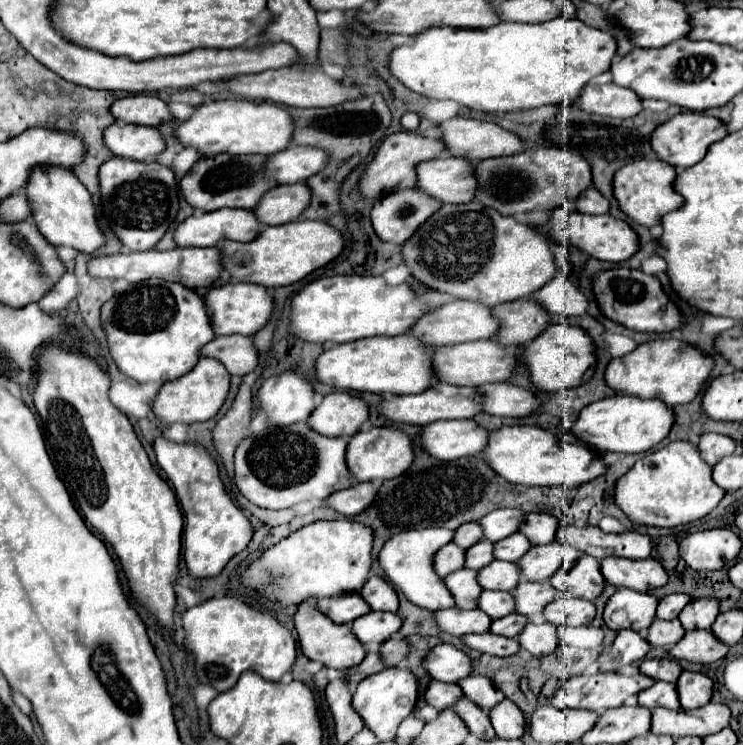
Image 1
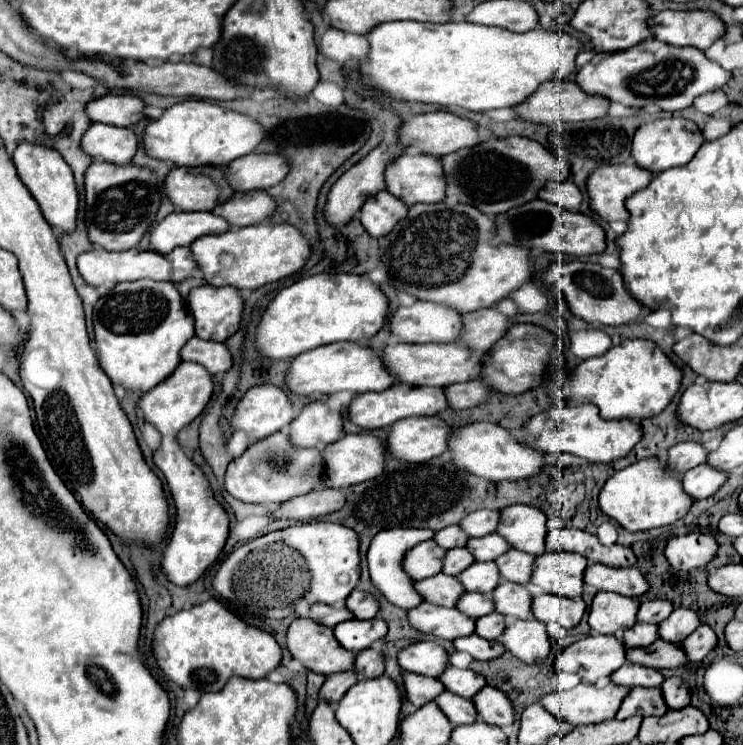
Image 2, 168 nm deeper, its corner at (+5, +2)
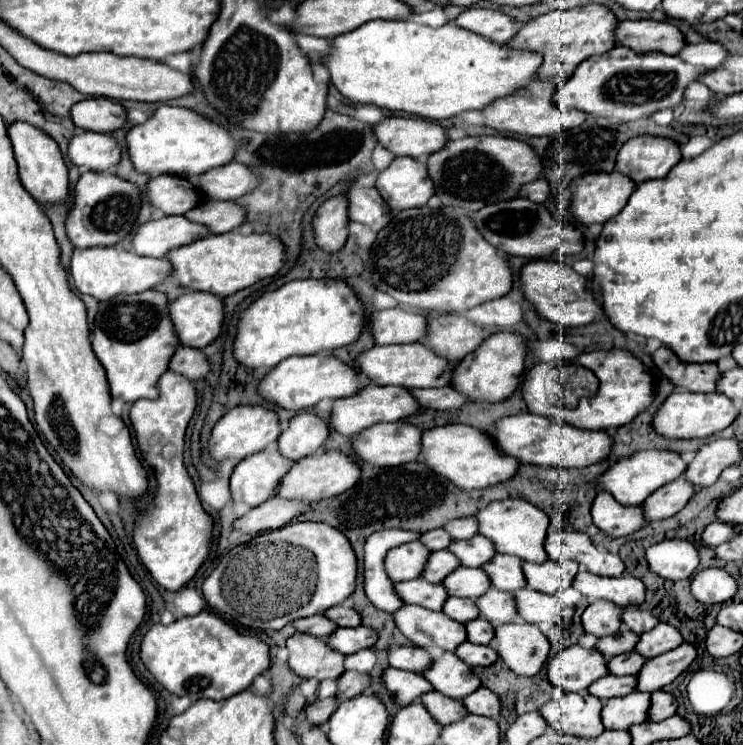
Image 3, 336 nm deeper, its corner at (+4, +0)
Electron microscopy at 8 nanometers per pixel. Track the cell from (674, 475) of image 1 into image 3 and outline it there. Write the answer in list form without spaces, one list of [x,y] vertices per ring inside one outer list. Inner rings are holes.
[[[598,493],[592,509],[592,523],[610,537],[624,537],[638,531],[642,523],[642,509],[640,507],[624,507],[610,497],[610,493]]]

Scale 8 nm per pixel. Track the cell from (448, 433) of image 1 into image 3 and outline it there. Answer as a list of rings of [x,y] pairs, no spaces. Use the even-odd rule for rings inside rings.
[[[406,421],[378,423],[352,437],[352,449],[364,463],[394,467],[418,459],[422,431]]]

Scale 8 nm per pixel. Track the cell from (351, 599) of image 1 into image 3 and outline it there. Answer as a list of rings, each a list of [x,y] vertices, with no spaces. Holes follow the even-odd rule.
[[[314,615],[314,617],[304,617],[292,623],[294,629],[298,633],[306,633],[306,635],[314,635],[314,637],[328,637],[336,625],[330,623],[324,615]]]

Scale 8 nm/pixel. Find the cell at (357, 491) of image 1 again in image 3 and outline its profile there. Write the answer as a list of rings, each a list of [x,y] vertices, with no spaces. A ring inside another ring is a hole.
[[[272,497],[270,501],[250,509],[244,517],[234,521],[234,531],[240,533],[260,533],[270,529],[284,527],[290,519],[294,519],[298,513],[308,511],[310,505],[302,505],[302,501],[282,501],[278,497]]]

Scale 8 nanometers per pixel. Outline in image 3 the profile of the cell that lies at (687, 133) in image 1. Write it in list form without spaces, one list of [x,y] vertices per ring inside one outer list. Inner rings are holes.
[[[640,135],[628,139],[618,155],[614,169],[630,177],[636,185],[648,179],[666,177],[668,171],[682,159],[678,145],[670,139]]]

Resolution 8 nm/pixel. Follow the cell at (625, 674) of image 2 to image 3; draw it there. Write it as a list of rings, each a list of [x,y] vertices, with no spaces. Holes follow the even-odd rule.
[[[606,675],[594,681],[588,689],[590,695],[598,699],[612,699],[612,697],[624,697],[634,691],[634,677],[614,677]]]

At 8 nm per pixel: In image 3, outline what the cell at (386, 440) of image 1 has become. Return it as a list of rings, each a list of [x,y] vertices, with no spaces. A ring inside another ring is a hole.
[[[326,451],[320,457],[306,457],[302,461],[294,463],[290,467],[290,471],[278,483],[274,495],[282,497],[282,499],[290,499],[290,501],[296,499],[296,501],[304,501],[304,503],[316,503],[316,501],[330,499],[330,497],[350,489],[350,485],[354,485],[354,481],[358,481],[358,465],[350,457],[346,457],[338,451]]]

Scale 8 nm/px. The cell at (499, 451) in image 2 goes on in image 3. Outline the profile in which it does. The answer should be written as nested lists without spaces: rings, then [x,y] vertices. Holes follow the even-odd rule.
[[[444,425],[426,429],[422,433],[422,449],[420,449],[424,463],[440,477],[448,479],[452,485],[472,491],[472,489],[484,489],[496,483],[502,483],[510,479],[518,471],[518,461],[514,457],[506,457],[504,453],[498,453],[492,439],[470,425]]]

